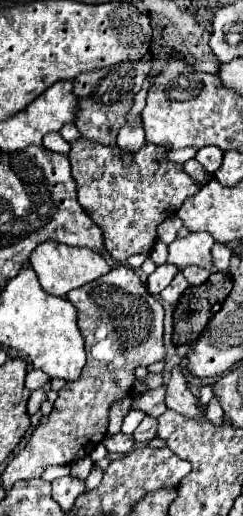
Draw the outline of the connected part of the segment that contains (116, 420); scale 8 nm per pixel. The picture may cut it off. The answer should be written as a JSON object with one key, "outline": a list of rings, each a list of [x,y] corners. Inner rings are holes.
{"outline":[[[123,398],[123,402],[115,402],[111,408],[111,418],[109,418],[109,432],[107,434],[119,434],[123,418],[131,412],[131,398]]]}

